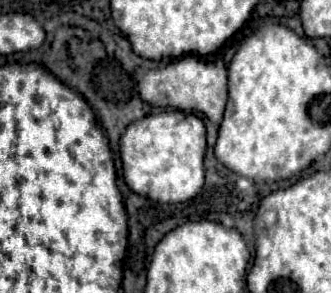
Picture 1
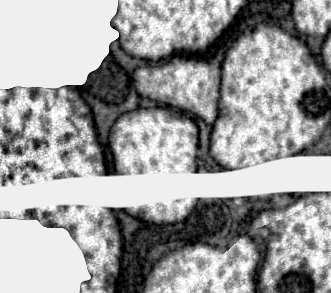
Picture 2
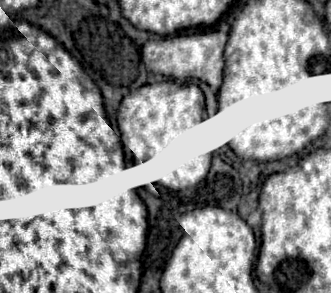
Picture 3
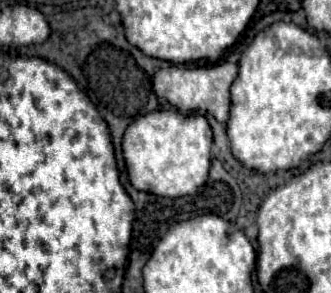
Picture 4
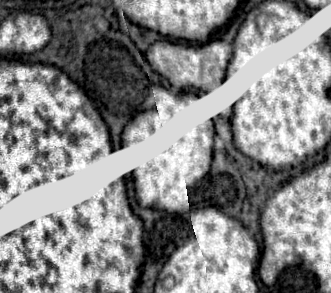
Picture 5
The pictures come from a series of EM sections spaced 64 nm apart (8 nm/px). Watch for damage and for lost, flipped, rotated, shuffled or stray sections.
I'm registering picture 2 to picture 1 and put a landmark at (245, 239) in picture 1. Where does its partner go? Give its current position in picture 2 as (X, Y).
(255, 242)

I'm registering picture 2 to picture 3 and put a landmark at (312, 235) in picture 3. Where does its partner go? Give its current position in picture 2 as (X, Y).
(319, 248)

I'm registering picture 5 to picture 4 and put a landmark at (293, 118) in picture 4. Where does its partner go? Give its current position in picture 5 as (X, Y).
(295, 115)

